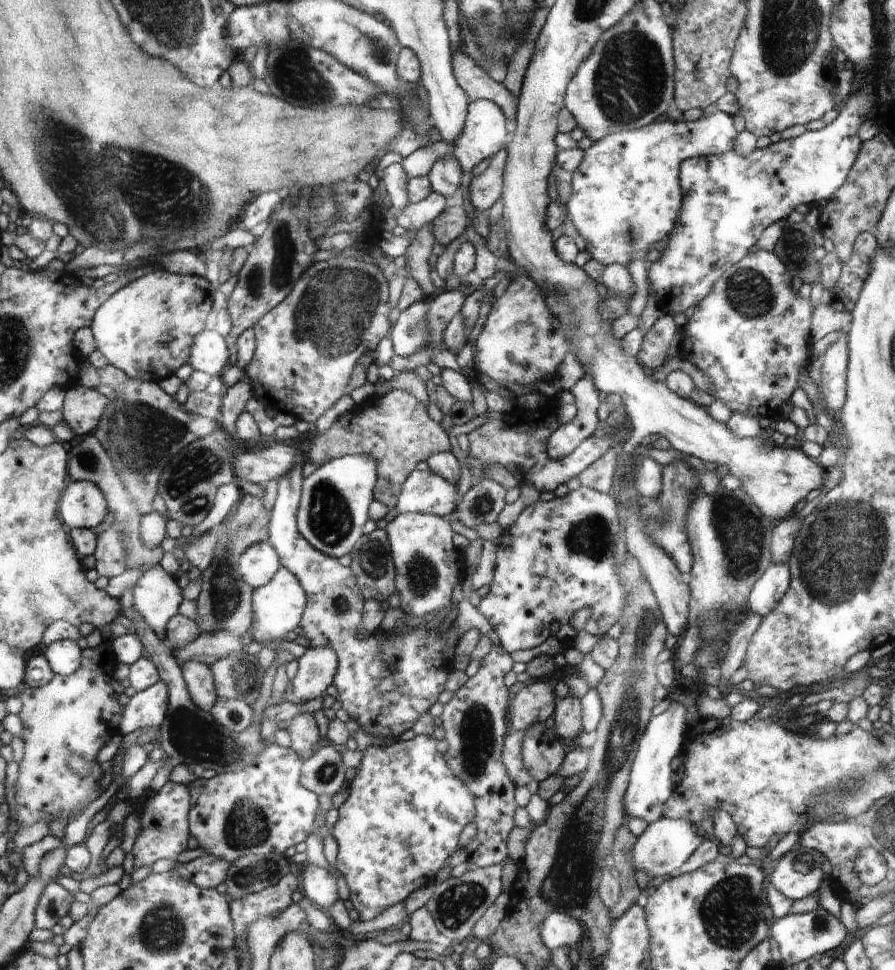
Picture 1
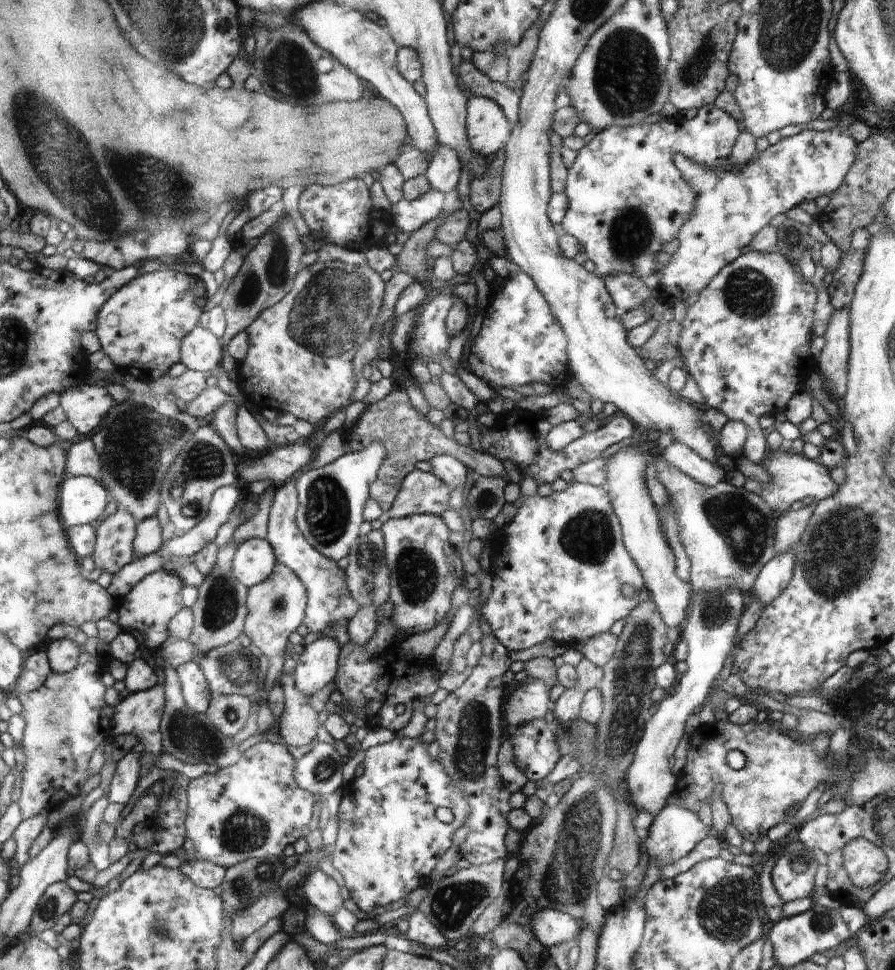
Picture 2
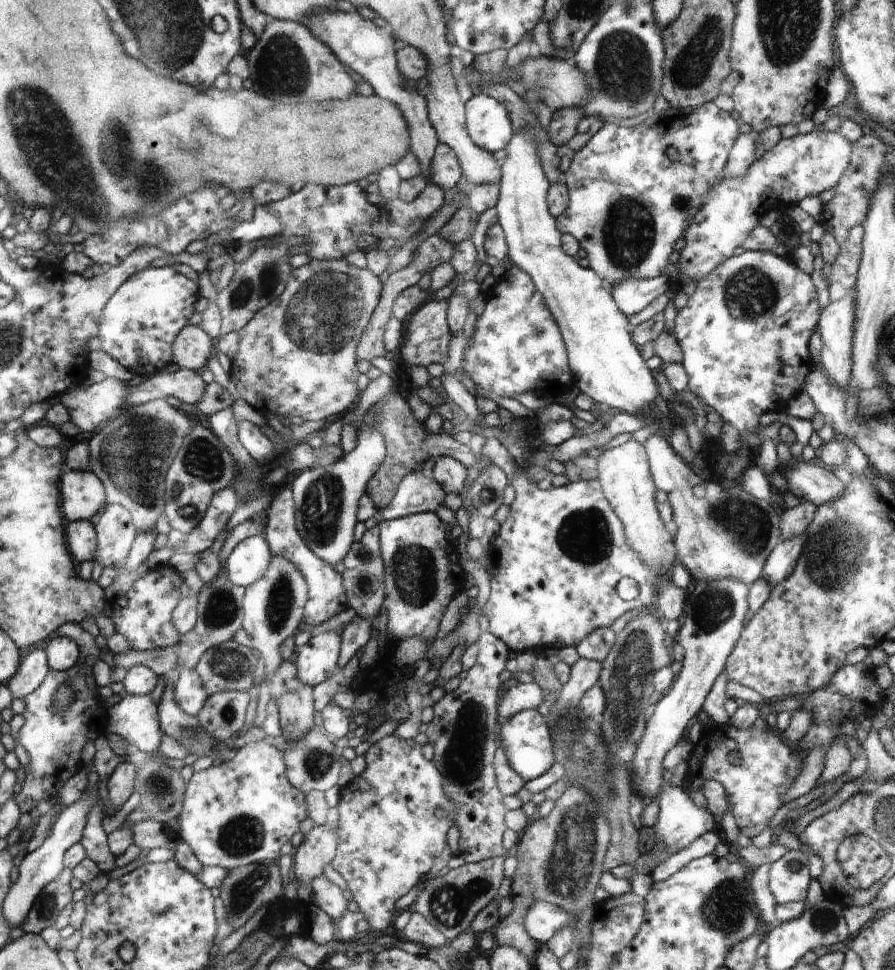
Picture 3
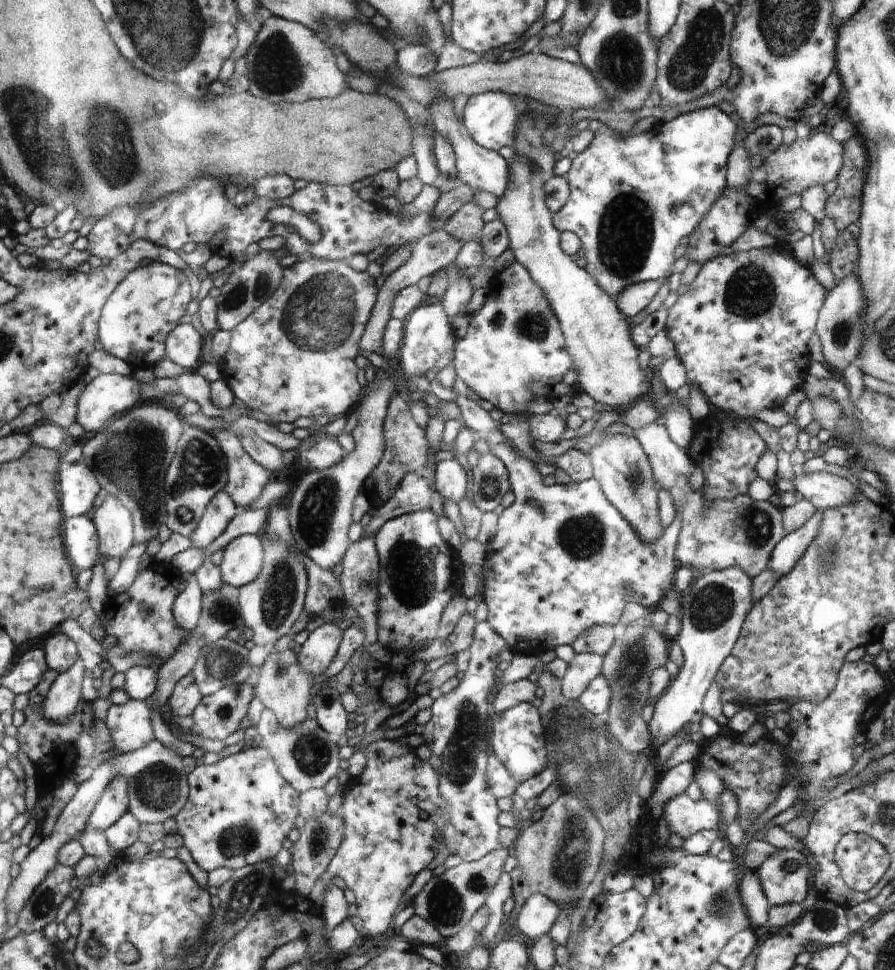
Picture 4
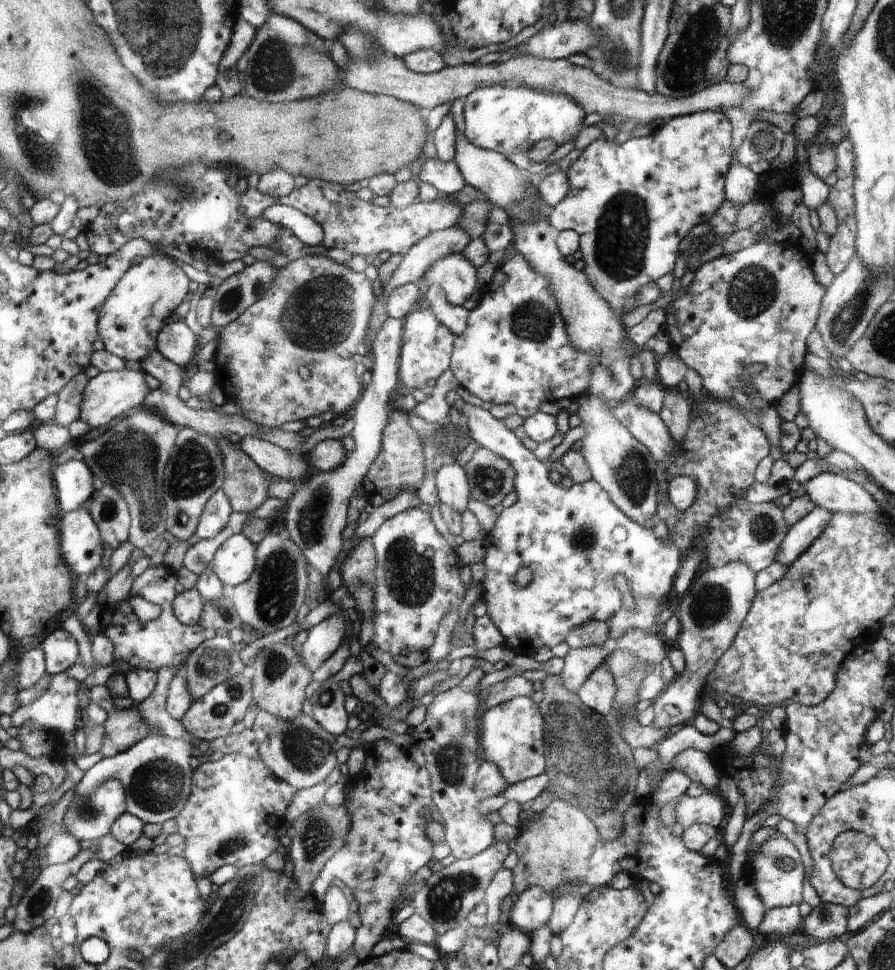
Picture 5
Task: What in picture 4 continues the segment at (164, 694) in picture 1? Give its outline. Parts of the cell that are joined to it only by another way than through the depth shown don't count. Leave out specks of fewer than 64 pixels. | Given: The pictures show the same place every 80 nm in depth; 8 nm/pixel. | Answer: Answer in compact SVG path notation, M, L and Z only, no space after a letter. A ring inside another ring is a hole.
M130 699L126 704L110 706L104 724L112 736L114 750L119 752L132 752L155 740L151 709L145 700Z

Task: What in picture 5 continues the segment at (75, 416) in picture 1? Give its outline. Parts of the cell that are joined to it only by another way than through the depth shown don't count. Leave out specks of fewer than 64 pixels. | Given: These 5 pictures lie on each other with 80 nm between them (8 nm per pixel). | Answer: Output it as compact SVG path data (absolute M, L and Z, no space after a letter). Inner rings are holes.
M118 370L118 372L100 372L96 378L92 378L83 392L82 406L80 407L80 420L84 420L90 428L100 428L100 424L108 424L134 406L140 406L144 402L144 396L148 394L148 388L142 380L140 372L134 370Z

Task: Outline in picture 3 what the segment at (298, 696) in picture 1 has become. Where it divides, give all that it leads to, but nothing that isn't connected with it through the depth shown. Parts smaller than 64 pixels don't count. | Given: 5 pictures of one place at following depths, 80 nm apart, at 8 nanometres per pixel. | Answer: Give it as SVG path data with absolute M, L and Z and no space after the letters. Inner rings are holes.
M330 631L310 637L296 656L298 678L311 687L324 682L334 674L336 662L341 656L340 631Z

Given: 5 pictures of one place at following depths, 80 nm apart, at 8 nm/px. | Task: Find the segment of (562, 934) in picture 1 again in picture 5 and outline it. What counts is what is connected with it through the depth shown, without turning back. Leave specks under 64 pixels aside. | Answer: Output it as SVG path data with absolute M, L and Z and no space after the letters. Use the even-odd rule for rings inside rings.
M538 885L529 886L529 889L514 895L510 922L526 934L542 928L551 917L553 900L554 896Z

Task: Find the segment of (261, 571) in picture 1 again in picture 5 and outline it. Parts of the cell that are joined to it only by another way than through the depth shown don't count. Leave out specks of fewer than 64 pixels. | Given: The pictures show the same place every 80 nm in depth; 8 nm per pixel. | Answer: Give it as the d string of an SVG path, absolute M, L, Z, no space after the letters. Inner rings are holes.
M242 533L231 536L214 553L210 568L229 590L249 580L257 568L257 545Z

